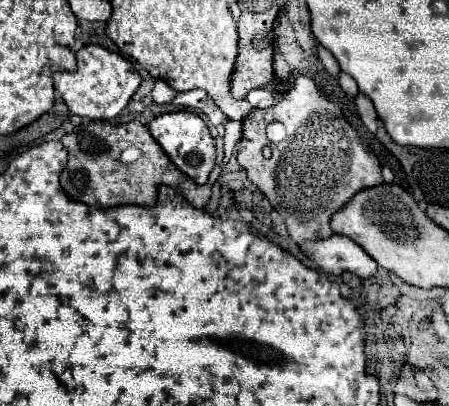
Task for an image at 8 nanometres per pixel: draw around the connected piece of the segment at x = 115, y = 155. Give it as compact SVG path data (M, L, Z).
M90 122L82 124L76 132L66 134L62 144L68 148L70 158L60 176L64 192L94 208L114 208L114 206L154 206L158 200L158 188L170 186L180 192L194 208L204 210L210 200L212 184L218 176L212 176L204 186L196 184L176 164L166 156L160 144L152 138L150 130L140 122L128 124L108 124Z

